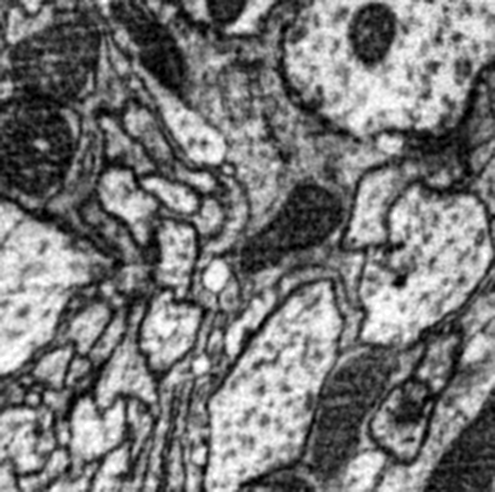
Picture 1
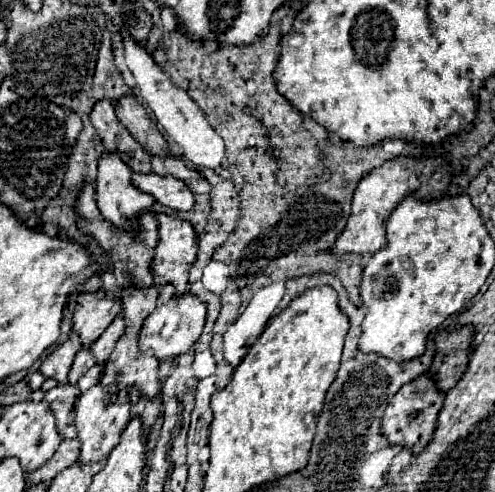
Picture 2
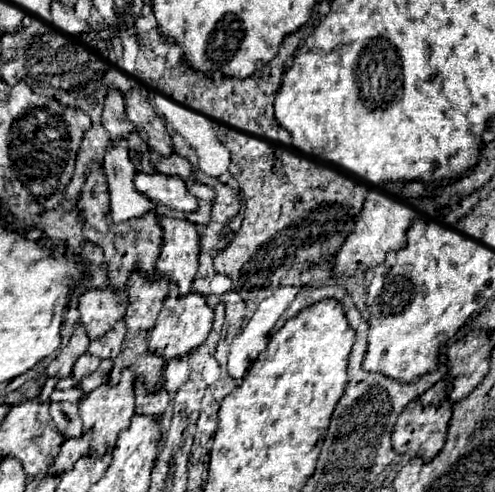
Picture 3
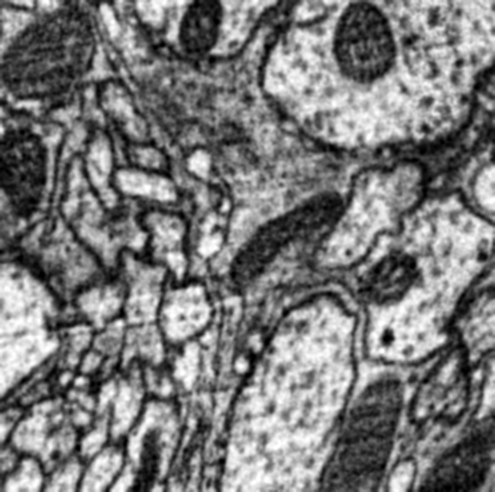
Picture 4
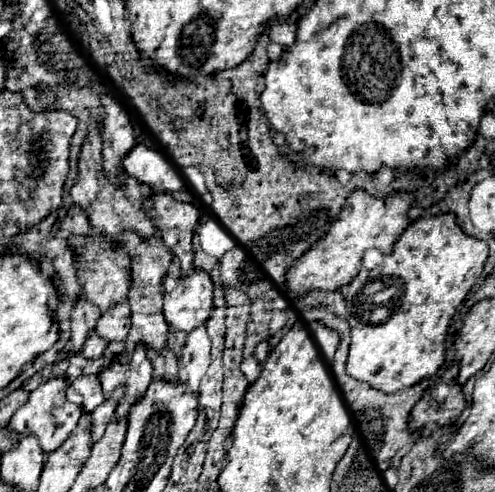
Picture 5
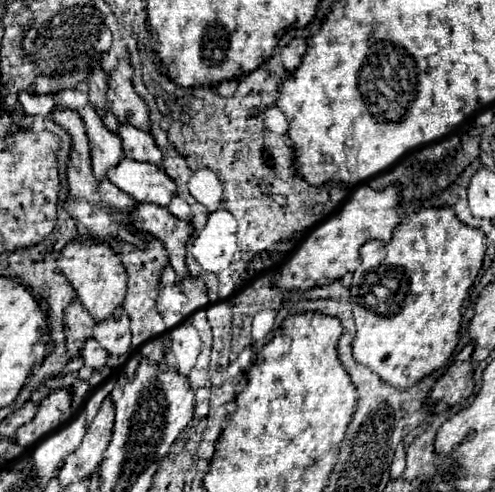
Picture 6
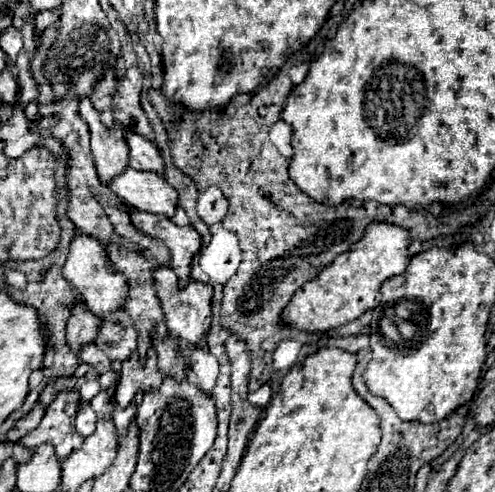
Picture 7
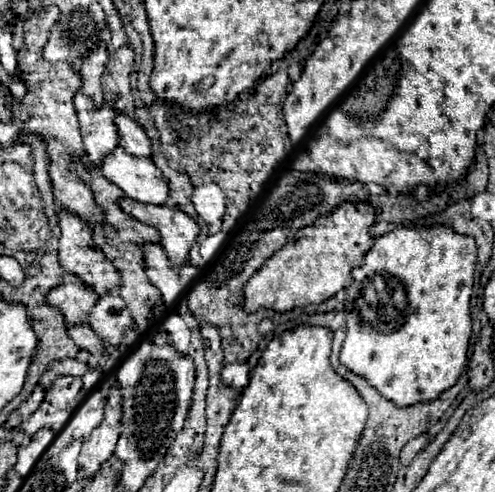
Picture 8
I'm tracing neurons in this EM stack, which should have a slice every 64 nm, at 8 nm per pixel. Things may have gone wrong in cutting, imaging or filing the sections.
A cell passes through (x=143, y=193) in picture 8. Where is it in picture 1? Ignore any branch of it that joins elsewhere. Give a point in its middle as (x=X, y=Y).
(x=179, y=197)

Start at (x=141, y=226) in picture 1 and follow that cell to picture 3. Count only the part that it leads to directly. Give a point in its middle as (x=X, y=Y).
(x=126, y=204)

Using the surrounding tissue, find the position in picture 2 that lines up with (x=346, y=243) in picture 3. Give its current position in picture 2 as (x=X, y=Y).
(x=337, y=239)

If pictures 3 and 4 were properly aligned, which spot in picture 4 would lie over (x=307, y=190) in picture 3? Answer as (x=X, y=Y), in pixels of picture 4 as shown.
(x=291, y=185)

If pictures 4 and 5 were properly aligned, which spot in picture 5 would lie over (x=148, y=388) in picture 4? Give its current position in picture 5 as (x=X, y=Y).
(x=149, y=380)

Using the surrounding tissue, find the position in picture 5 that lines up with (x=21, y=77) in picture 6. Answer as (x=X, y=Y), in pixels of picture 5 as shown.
(x=33, y=64)

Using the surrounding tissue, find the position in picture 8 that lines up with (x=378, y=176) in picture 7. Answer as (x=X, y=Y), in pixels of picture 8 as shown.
(x=349, y=143)

